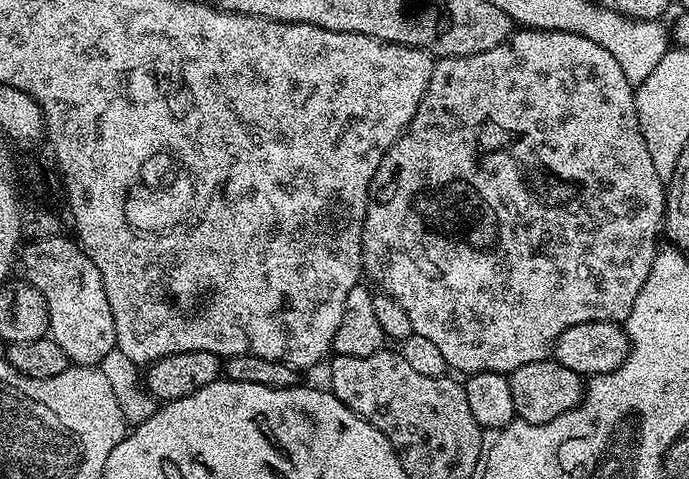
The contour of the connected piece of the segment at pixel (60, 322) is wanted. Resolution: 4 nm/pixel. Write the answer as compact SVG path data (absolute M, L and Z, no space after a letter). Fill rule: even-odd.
M59 234L31 241L22 252L23 275L36 287L37 293L46 298L46 310L50 314L49 333L52 340L66 350L69 361L76 366L100 366L116 348L114 314L110 314L110 302L98 266L94 266L75 239L67 240L65 236Z

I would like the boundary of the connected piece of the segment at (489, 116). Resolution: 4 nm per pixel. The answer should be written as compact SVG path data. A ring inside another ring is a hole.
M520 30L507 42L494 46L494 50L482 50L482 54L470 54L469 56L445 56L435 61L428 89L424 92L424 97L414 114L414 118L408 123L408 128L394 142L394 146L390 146L390 150L382 158L382 162L372 179L368 213L364 215L364 241L360 251L362 272L367 279L369 276L373 280L371 283L383 295L394 298L394 302L398 302L398 306L402 306L402 310L406 310L406 314L412 323L413 332L422 334L422 338L430 338L430 342L434 342L434 346L438 346L438 350L442 350L442 358L446 358L449 369L455 370L457 368L458 371L464 372L463 374L473 372L502 372L507 374L513 372L518 366L526 366L526 362L549 359L553 355L557 338L570 326L593 324L596 320L627 321L630 310L634 306L634 298L638 298L638 290L642 290L658 251L656 239L659 238L660 234L662 236L665 199L665 181L660 179L658 170L654 170L650 150L646 146L644 135L640 129L640 119L636 113L634 85L626 78L626 74L622 74L622 66L618 62L618 58L614 58L614 54L610 54L610 50L598 46L598 42L590 42L590 38L582 38L573 32Z

